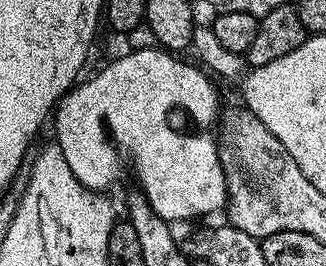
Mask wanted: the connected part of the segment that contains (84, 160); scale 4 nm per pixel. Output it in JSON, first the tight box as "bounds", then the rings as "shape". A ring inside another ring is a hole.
{"bounds":[54,48,228,224],"shape":[[[163,48],[129,49],[127,53],[114,59],[105,70],[98,71],[93,78],[85,77],[73,86],[55,107],[54,142],[62,148],[62,156],[66,156],[70,172],[74,172],[76,179],[88,190],[107,191],[107,186],[114,185],[116,177],[120,174],[117,146],[132,161],[132,170],[140,181],[139,189],[143,193],[144,201],[165,222],[177,224],[176,222],[184,222],[187,218],[212,214],[215,210],[223,211],[228,201],[227,180],[220,163],[217,139],[207,138],[204,134],[179,134],[178,131],[172,130],[171,124],[168,123],[168,113],[177,106],[178,109],[185,110],[198,125],[208,126],[211,122],[213,125],[221,109],[220,102],[216,99],[216,90],[212,87],[213,79],[199,65],[191,61],[183,62],[180,59],[183,57]]]}

